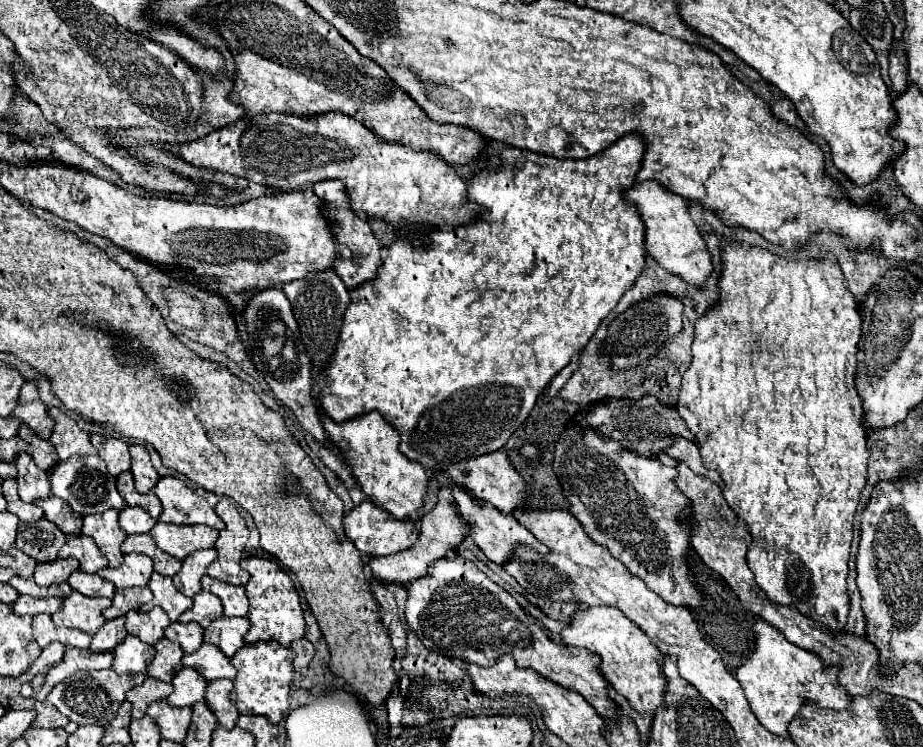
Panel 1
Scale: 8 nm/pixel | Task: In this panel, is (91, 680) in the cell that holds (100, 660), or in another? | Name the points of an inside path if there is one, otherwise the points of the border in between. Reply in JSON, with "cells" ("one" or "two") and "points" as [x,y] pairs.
{"cells":"two","points":[[47,700],[50,691],[60,681],[67,679],[76,671],[112,668]]}

